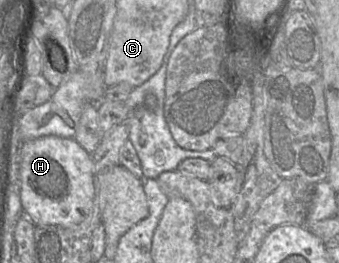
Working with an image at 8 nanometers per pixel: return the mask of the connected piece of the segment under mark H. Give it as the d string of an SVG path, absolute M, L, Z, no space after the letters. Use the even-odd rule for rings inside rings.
M45 136L26 141L19 159L21 205L36 226L76 226L88 217L96 194L95 161L74 138Z

